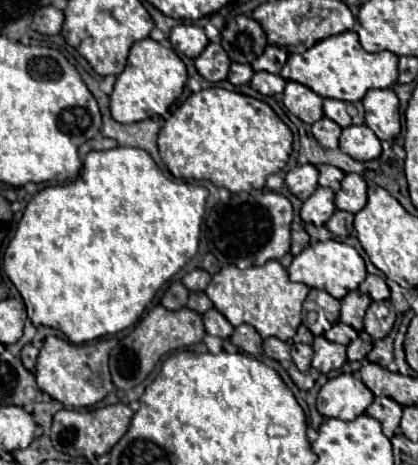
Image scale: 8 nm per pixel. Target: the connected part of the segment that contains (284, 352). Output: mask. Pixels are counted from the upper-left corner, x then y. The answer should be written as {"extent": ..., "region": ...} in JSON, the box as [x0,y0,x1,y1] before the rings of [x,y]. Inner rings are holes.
{"extent":[264,337,290,362],"region":[[[270,337],[264,340],[264,354],[278,360],[278,362],[284,362],[284,360],[290,360],[290,344],[288,342],[282,342],[278,338]]]}

